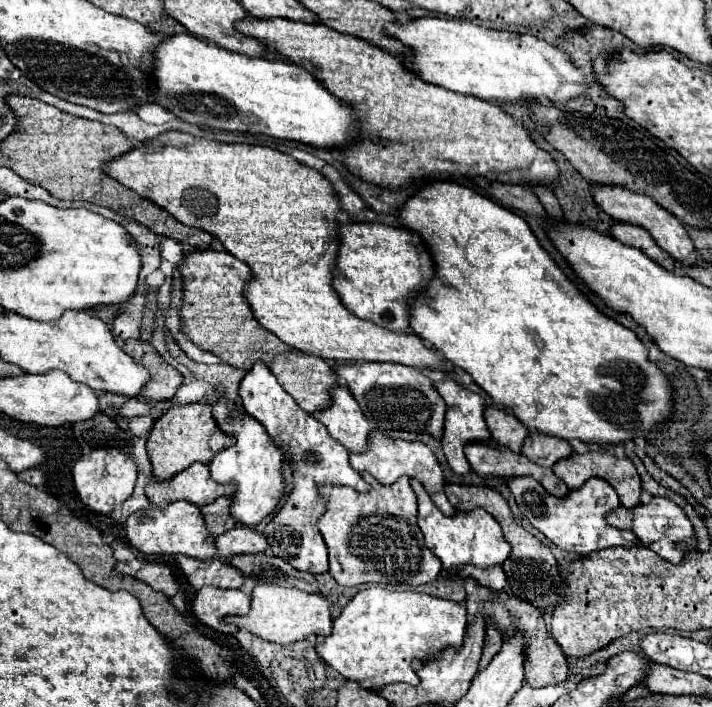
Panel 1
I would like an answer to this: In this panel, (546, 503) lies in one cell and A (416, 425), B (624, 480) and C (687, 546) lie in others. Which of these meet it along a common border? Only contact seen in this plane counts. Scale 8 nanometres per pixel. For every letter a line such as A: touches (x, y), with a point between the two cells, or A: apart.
A: apart
B: touches (602, 479)
C: touches (619, 527)

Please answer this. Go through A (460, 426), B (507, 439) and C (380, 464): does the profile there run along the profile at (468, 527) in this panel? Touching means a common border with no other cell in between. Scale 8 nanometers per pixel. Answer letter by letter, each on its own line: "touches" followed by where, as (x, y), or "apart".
A: apart
B: apart
C: touches (431, 499)

